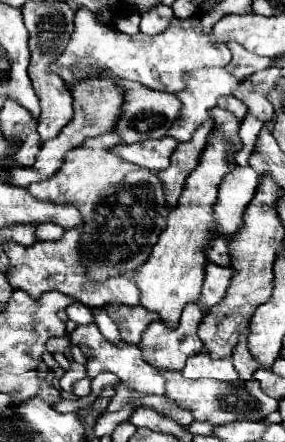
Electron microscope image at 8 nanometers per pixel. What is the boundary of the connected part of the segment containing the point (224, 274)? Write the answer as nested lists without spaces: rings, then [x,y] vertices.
[[[208,262],[202,296],[200,296],[198,304],[204,308],[210,308],[210,306],[216,306],[218,302],[222,302],[232,278],[234,278],[234,268],[224,268],[224,266]]]

